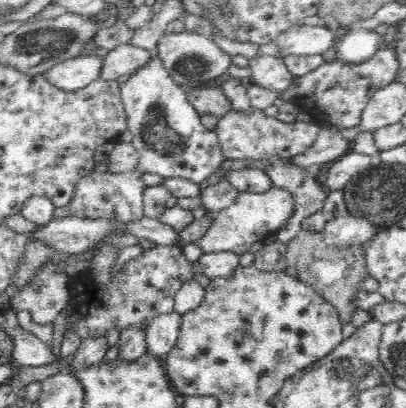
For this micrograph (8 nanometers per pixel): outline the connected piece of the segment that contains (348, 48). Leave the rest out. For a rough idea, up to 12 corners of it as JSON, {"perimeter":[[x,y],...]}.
{"perimeter":[[351,30],[335,42],[336,58],[361,64],[377,52],[374,30]]}

